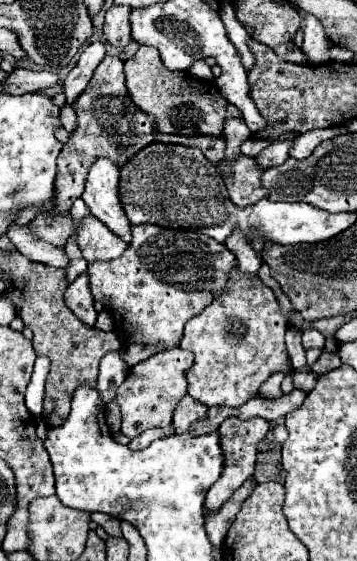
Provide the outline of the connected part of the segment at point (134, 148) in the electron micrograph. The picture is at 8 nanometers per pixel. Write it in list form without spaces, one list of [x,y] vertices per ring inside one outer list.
[[[105,57],[99,67],[95,69],[87,89],[75,99],[73,103],[73,109],[77,113],[77,125],[75,129],[69,133],[69,141],[63,145],[61,153],[59,153],[59,159],[57,159],[57,187],[55,187],[55,203],[51,207],[43,207],[43,209],[53,209],[53,211],[59,211],[59,213],[67,213],[73,205],[73,201],[77,197],[81,197],[83,193],[83,185],[85,185],[85,175],[91,167],[91,159],[95,157],[109,157],[113,159],[119,167],[121,163],[125,163],[125,159],[131,159],[141,147],[153,143],[153,119],[149,119],[149,115],[137,111],[137,107],[133,107],[133,101],[129,99],[129,93],[125,91],[125,75],[123,75],[123,61],[117,59],[117,57]]]

